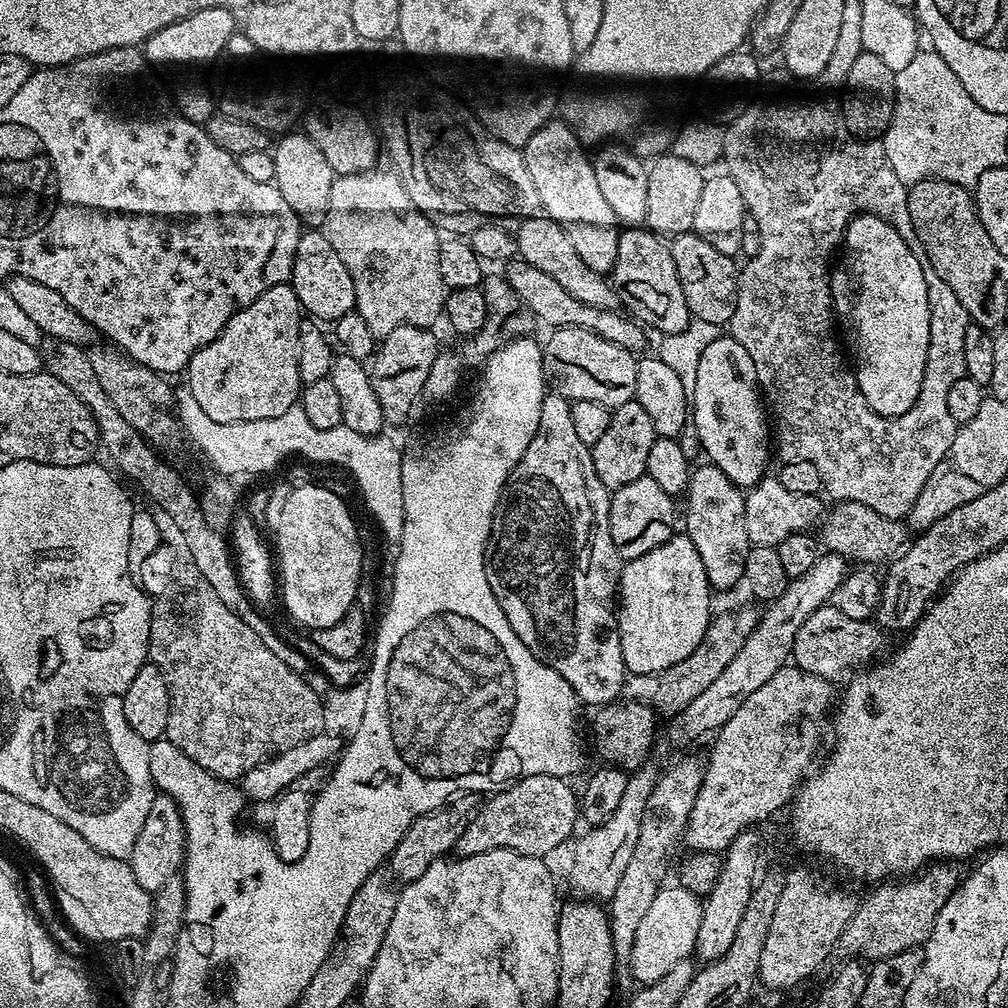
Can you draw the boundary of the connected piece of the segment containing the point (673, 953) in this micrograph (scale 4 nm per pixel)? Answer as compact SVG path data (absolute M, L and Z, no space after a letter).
M679 886L661 887L660 893L650 902L650 910L642 917L638 934L634 934L631 979L637 985L653 984L667 974L678 962L689 959L696 951L698 926L702 926L704 906L701 897L690 894Z

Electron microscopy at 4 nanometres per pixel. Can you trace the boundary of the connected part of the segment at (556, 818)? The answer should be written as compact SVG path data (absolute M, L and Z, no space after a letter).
M534 774L524 776L498 792L493 792L487 797L488 800L470 819L465 823L462 838L458 838L455 851L460 856L473 856L482 854L486 850L514 850L523 856L539 856L548 858L555 848L560 848L572 836L572 831L578 824L578 792L572 789L567 779L563 776L551 776L550 774Z

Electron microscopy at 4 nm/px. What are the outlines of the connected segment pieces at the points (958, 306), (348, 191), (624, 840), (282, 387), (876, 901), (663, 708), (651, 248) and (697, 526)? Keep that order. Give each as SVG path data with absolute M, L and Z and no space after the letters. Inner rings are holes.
M816 86L796 87L800 88L786 93L785 96L772 96L769 100L762 101L761 104L759 102L749 104L748 109L737 120L731 121L725 131L722 164L728 167L725 168L727 175L731 176L738 186L738 190L744 199L747 215L753 216L755 221L758 222L758 229L761 234L761 245L758 247L756 256L749 259L744 264L746 265L745 268L743 265L738 272L740 285L736 291L736 305L730 321L730 334L735 340L742 342L742 346L746 346L746 354L750 354L750 359L754 361L760 395L767 411L770 413L771 423L774 425L774 444L775 447L776 444L780 447L781 457L779 459L784 462L790 460L814 462L814 466L818 466L818 474L822 474L823 491L825 493L829 492L833 496L831 498L833 501L862 502L862 506L870 506L870 510L874 510L886 518L899 520L907 517L908 512L914 506L914 502L922 494L922 488L926 486L930 474L934 474L936 467L946 458L946 454L956 437L958 425L954 422L954 418L950 418L950 409L946 402L950 389L954 387L954 382L958 382L958 378L962 378L966 374L966 330L970 326L968 311L966 306L962 306L962 302L958 302L958 294L954 294L954 290L950 290L950 286L946 286L946 282L942 282L942 278L938 278L934 266L930 266L930 258L926 258L926 246L922 246L922 242L918 242L918 234L914 234L914 222L910 222L908 188L900 181L898 174L894 174L894 166L890 166L890 162L886 158L883 143L865 142L863 139L853 136L848 131L848 123L844 121L841 101L839 99L836 101L830 93L819 92L818 89L812 88ZM863 215L877 216L886 222L890 222L890 226L894 226L894 230L898 230L898 234L902 234L902 238L908 243L910 250L914 250L914 254L922 266L922 275L926 277L928 305L930 306L930 342L926 354L926 366L924 367L922 386L918 390L918 398L914 402L914 406L910 406L910 410L906 410L906 414L901 416L880 416L869 406L858 386L855 371L850 367L849 361L848 364L844 361L844 356L840 353L840 344L836 341L837 321L834 319L832 291L828 285L830 279L828 259L831 258L832 251L836 247L837 249L841 247L848 223L855 216Z
M373 170L371 172L350 174L349 176L336 176L332 181L332 189L330 190L328 218L324 221L322 228L327 235L330 246L334 246L334 250L338 253L338 258L342 258L342 262L346 262L346 270L350 270L350 278L354 278L354 294L356 295L354 310L358 314L362 314L362 318L366 318L366 326L370 326L370 330L376 337L383 338L390 334L392 330L398 330L398 326L403 324L409 324L415 328L432 328L435 325L435 320L439 321L441 319L446 289L442 282L442 273L438 270L438 250L442 239L441 233L425 213L416 209L410 194L404 188L404 183L400 181L399 175L392 170L389 170L389 172L380 171Z
M652 760L633 771L627 780L625 793L618 802L618 808L606 823L591 827L578 842L568 880L577 895L591 900L610 900L614 890L618 888L619 879L625 873L627 863L634 854L635 843L638 842L639 827L646 810L650 794L656 785L659 769Z
M291 283L270 286L270 290L254 298L250 306L234 313L214 342L202 346L202 350L192 355L186 369L186 387L192 391L198 406L202 406L209 418L223 424L258 422L266 418L278 418L278 414L286 414L286 410L297 407L302 395L298 374L301 319L298 294L294 294Z
M933 862L915 878L879 883L874 892L857 903L854 918L846 922L846 930L840 935L839 951L844 951L848 958L875 962L890 958L890 954L919 949L930 938L938 913L946 906L946 898L960 887L962 872L956 868L959 867L952 862Z
M740 608L737 612L724 612L719 616L720 613L709 623L694 654L682 658L682 662L666 670L655 672L652 676L629 675L624 681L623 695L629 701L647 704L654 713L664 718L677 715L684 707L690 706L690 702L694 702L694 698L698 698L698 694L702 694L702 690L706 690L706 686L710 686L714 678L718 678L718 674L726 670L726 666L730 666L738 650L742 650L746 638L750 638L756 628L758 612L752 608Z
M628 226L621 231L618 238L618 258L610 273L610 283L616 289L619 303L625 304L629 308L625 309L651 331L653 328L664 336L676 335L686 330L694 320L691 310L686 306L686 294L682 294L682 282L678 282L678 270L674 270L671 247L647 227Z
M710 462L701 468L693 467L688 478L688 528L686 535L694 542L702 566L706 566L708 584L717 593L738 585L744 579L744 563L748 557L749 542L746 534L745 493L737 484L730 482L722 470Z

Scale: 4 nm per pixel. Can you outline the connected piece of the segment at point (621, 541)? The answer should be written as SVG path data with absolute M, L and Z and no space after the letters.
M647 474L634 478L634 482L626 482L626 486L615 489L610 496L610 538L614 542L614 550L618 550L621 561L627 562L634 558L642 558L644 554L650 554L658 546L662 546L669 538L677 535L676 528L676 504L674 496L662 490L654 478Z

